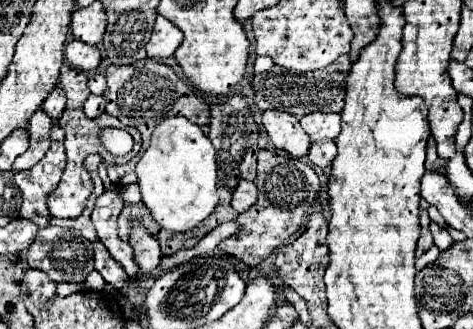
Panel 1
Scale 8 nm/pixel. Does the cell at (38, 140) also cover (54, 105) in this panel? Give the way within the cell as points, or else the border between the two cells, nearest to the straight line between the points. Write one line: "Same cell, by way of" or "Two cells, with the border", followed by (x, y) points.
Two cells, with the border (41, 109), (43, 110), (43, 112), (45, 112), (47, 116), (49, 116), (49, 118), (52, 121), (56, 123)

